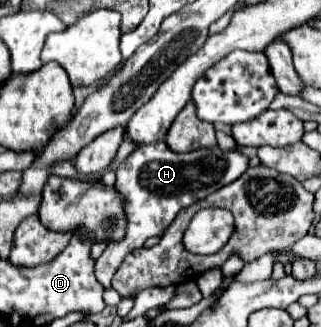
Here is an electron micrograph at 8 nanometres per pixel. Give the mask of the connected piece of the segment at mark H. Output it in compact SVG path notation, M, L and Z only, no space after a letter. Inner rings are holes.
M156 141L156 143L134 149L130 153L130 157L126 161L122 161L116 171L116 177L118 177L116 189L124 195L124 201L126 201L124 209L126 209L126 217L128 217L128 227L126 227L128 233L122 241L110 243L104 249L104 253L96 259L96 267L94 267L96 279L108 289L116 269L120 267L120 263L124 261L124 257L130 251L140 249L148 237L162 235L166 231L166 227L176 219L176 215L184 207L208 197L212 191L218 191L224 185L232 183L246 169L248 169L246 157L242 157L236 151L234 153L222 151L220 147L196 149L196 151L188 151L188 153L174 153L168 149L168 145L164 141Z

